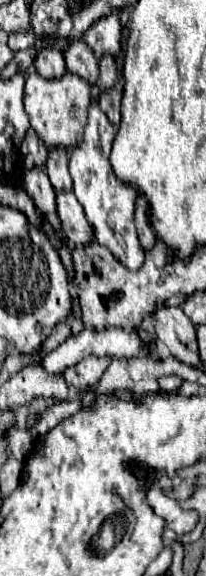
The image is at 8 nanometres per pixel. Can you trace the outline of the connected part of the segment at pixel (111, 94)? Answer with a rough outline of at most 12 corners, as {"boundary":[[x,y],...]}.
{"boundary":[[123,87],[113,89],[101,93],[99,105],[113,125],[119,125]]}

